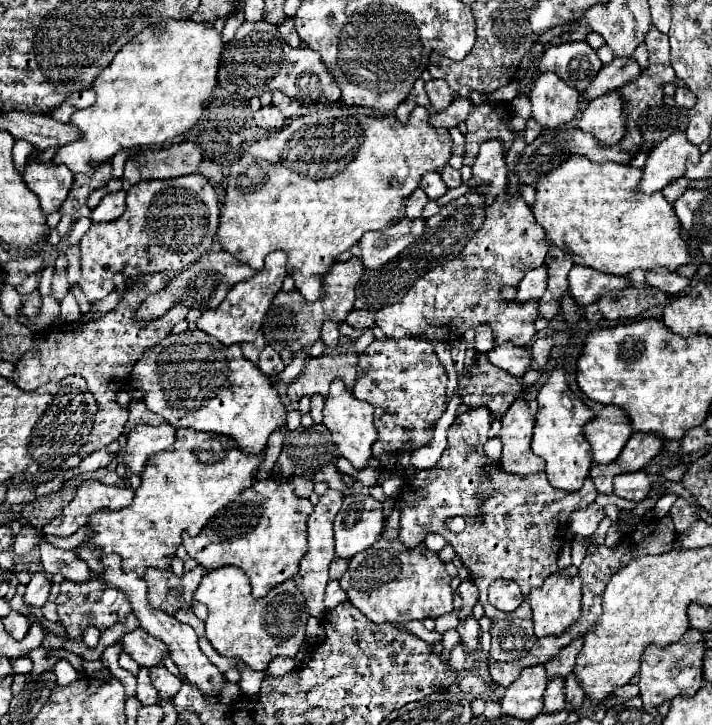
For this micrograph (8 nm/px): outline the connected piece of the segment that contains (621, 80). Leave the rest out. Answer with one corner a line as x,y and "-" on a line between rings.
616,57
612,63
604,65
600,73
592,79
588,89
582,93
582,99
588,103
600,95
606,95
620,85
636,79
640,75
640,67
632,57

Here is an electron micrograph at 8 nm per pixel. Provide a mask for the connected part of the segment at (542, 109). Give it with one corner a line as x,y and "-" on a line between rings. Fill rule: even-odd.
542,73
530,91
532,117
548,129
564,127
576,117
580,109
578,95
580,93
560,81
556,73

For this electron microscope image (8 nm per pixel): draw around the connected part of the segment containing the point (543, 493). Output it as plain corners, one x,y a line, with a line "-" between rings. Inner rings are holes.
484,407
458,415
448,431
448,449
440,461
432,469
418,471
414,479
404,481
400,491
402,515
398,537
404,545
416,547
424,541
426,533
440,533
468,569
470,581
480,591
478,601
490,621
508,617
530,619
532,611
528,603
522,603
512,613
494,609
488,603
488,587
496,579
512,579
520,585
522,593
528,595
530,589
540,587
548,575
556,573
556,559
568,533
568,517
572,511
594,503
596,487
592,479
586,477
580,491
569,493
554,489
544,471
534,475
506,473
500,465
494,465
484,451
490,423
492,417
-
454,515
466,519
466,529
458,535
452,535
444,527
444,521

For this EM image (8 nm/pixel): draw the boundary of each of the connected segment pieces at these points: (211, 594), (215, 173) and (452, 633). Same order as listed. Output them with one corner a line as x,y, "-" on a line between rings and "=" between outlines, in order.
224,565
204,573
194,599
208,607
204,623
212,647
224,657
240,657
250,669
262,671
278,655
296,657
306,639
306,621
310,615
294,579
276,585
266,597
254,599
244,573
232,565
=
204,159
202,161
202,165
200,165
200,173
210,181
210,183
220,183
222,181
222,171
220,171
220,167
214,163
214,161
210,161
210,159
=
456,629
447,630
444,633
442,639
442,645
443,645
443,658
445,658
446,661
448,661
452,649
459,641
460,636
456,631

